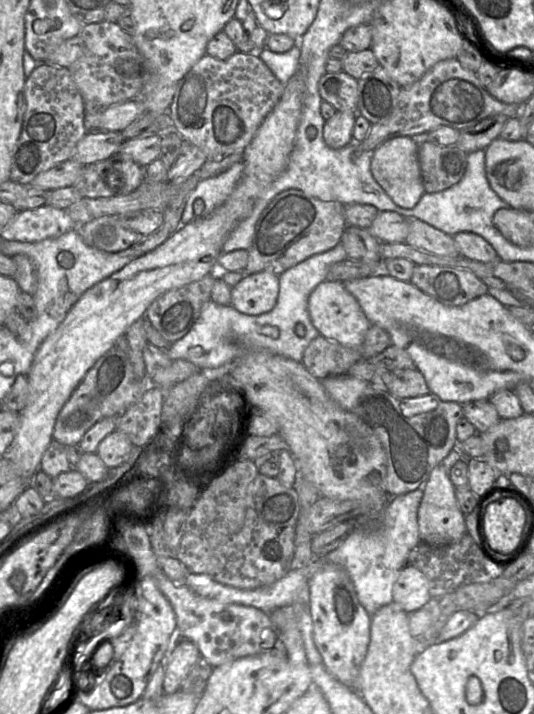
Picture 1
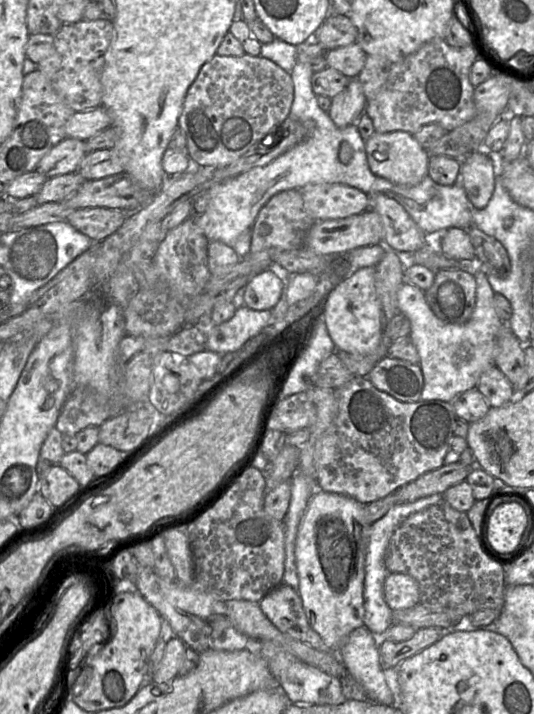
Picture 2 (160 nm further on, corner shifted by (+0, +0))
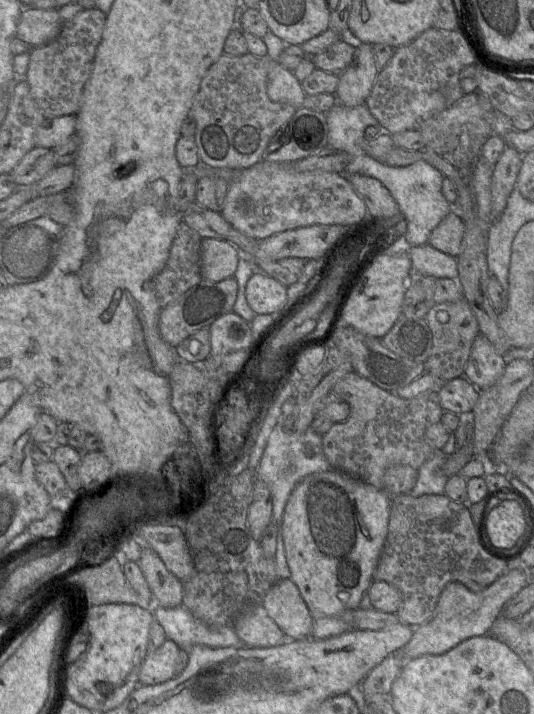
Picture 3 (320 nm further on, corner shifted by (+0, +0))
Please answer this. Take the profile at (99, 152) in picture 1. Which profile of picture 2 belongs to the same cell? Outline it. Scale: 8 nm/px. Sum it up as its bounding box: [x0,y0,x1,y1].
[35,138,86,179]

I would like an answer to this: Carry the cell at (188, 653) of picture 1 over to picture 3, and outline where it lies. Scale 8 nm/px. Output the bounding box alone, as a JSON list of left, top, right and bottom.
[139,639,179,685]

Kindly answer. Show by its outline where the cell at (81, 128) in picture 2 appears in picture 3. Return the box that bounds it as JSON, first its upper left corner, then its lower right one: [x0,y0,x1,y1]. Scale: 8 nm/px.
[34,115,76,149]

